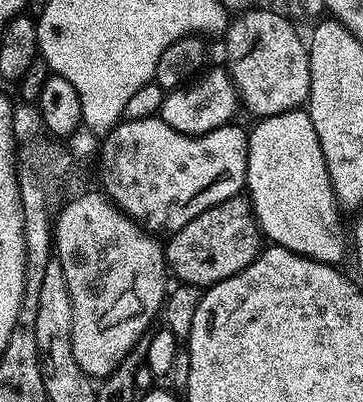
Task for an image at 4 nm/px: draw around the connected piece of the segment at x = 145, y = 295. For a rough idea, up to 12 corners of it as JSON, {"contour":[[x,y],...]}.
{"contour":[[101,191],[54,246],[72,351],[113,374],[166,296],[161,243]]}

